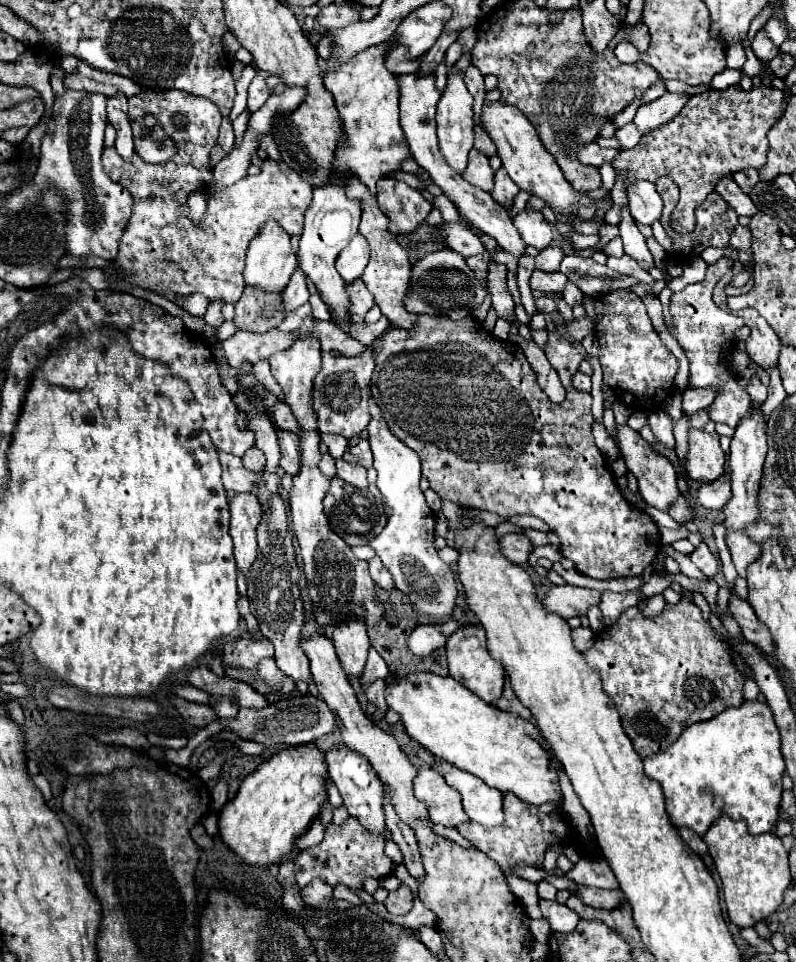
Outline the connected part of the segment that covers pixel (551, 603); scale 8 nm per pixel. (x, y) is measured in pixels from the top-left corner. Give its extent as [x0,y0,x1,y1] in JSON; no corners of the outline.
[545,584,601,620]

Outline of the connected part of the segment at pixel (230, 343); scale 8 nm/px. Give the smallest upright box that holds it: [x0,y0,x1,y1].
[219,330,299,368]

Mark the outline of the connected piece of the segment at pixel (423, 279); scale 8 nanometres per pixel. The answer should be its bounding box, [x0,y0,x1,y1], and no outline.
[403,248,487,320]

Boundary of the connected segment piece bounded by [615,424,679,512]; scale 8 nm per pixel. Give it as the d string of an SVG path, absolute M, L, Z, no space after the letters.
M615 424L615 438L617 438L617 444L619 444L619 450L621 450L621 454L623 454L623 460L625 460L627 470L629 470L629 472L637 478L637 482L639 482L639 492L641 492L643 500L645 500L649 506L667 512L669 504L679 498L677 472L675 472L675 468L673 468L673 464L671 464L665 456L657 454L657 452L641 438L641 434L635 432L635 430L631 430L627 424Z

